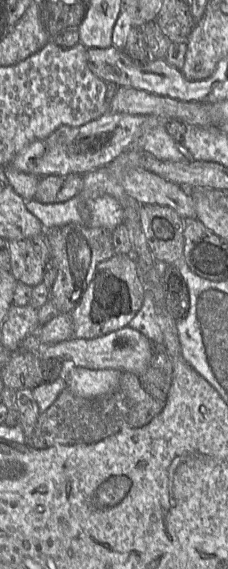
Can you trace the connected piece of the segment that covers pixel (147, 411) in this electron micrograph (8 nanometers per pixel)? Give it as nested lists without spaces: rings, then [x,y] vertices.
[[[122,373],[119,386],[111,393],[96,398],[84,398],[63,390],[51,406],[40,412],[28,446],[45,449],[57,445],[93,444],[124,429],[139,428],[158,415],[165,402],[148,394],[141,386],[139,376]]]

